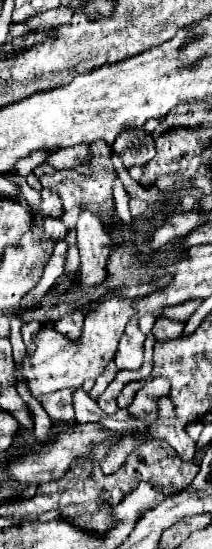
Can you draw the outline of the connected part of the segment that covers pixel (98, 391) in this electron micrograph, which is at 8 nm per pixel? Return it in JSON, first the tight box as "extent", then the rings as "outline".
{"extent":[90,361,118,401],"outline":[[[112,361],[112,365],[108,365],[108,369],[96,379],[96,385],[94,385],[94,389],[90,391],[90,397],[96,401],[98,399],[98,395],[102,395],[104,393],[104,389],[114,381],[114,377],[116,377],[116,373],[118,373],[118,367],[116,367],[116,363]]]}

